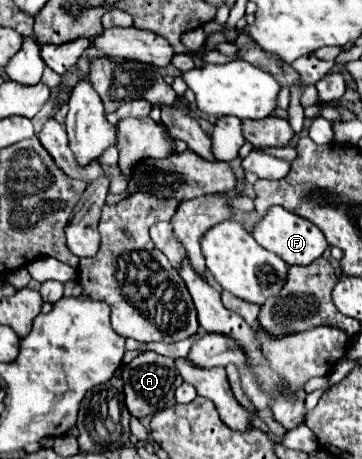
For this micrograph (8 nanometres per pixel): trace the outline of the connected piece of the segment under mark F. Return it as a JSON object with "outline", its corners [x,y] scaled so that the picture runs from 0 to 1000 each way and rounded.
{"outline":[[[754,449],[743,453],[738,471],[704,492],[699,501],[699,519],[743,549],[765,553],[787,575],[798,580],[848,580],[859,575],[865,566],[876,566],[898,545],[903,545],[903,523],[892,514],[892,505],[865,492],[859,484],[843,484],[831,479],[831,471],[820,466],[798,466],[787,453],[776,449]]]}

